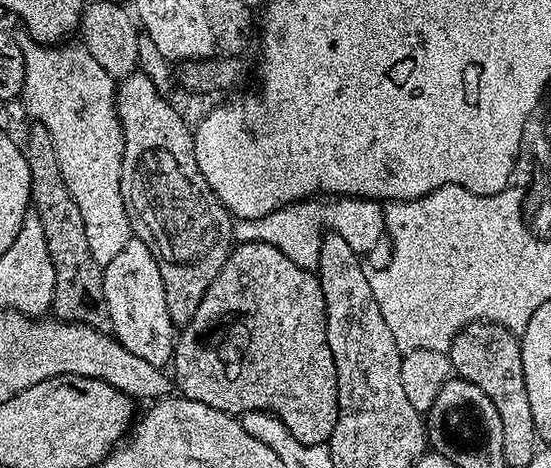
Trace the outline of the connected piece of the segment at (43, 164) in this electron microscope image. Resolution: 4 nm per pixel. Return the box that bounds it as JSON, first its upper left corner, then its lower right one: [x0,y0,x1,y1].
[24,123,106,325]

